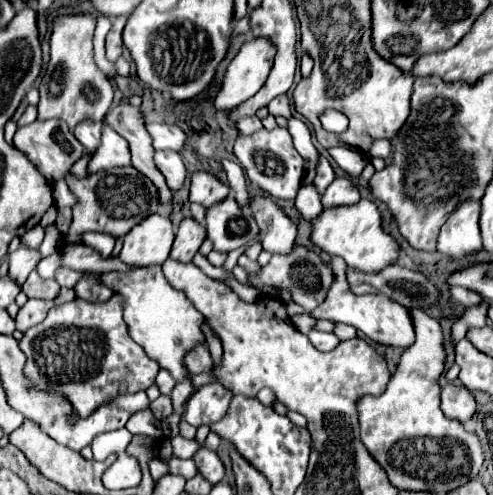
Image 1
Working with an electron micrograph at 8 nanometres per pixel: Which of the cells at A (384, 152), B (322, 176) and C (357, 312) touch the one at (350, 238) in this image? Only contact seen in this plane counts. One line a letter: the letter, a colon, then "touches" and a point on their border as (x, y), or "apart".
A: apart
B: apart
C: touches (341, 258)

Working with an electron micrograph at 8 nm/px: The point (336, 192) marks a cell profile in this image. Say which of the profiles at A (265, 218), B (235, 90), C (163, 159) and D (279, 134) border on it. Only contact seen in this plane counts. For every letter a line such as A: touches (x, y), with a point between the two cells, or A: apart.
A: apart
B: apart
C: apart
D: apart

